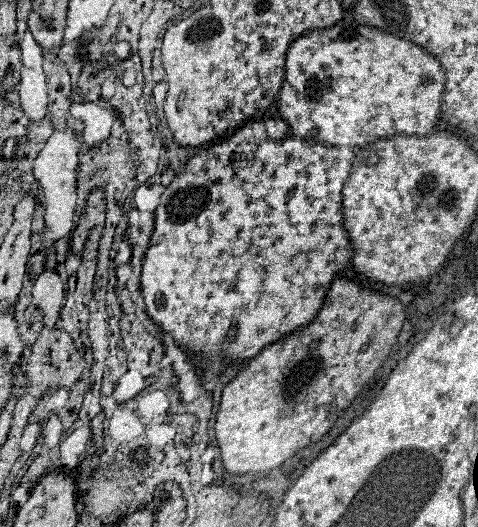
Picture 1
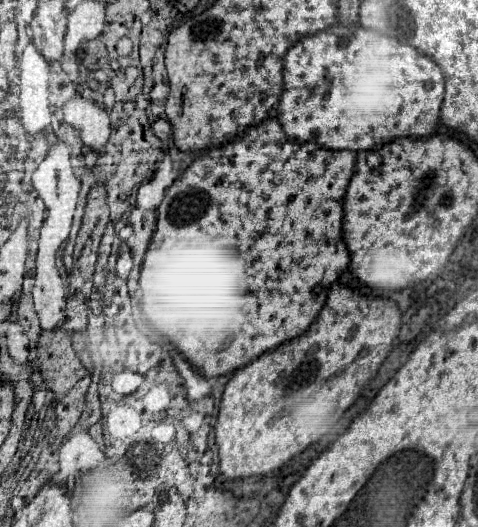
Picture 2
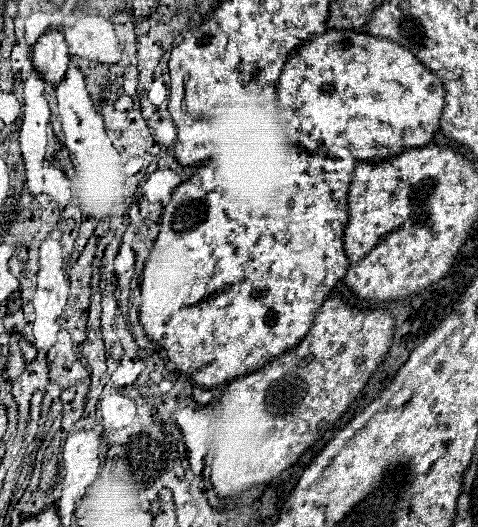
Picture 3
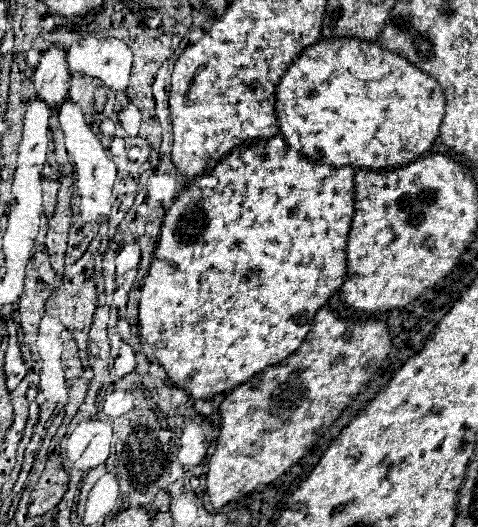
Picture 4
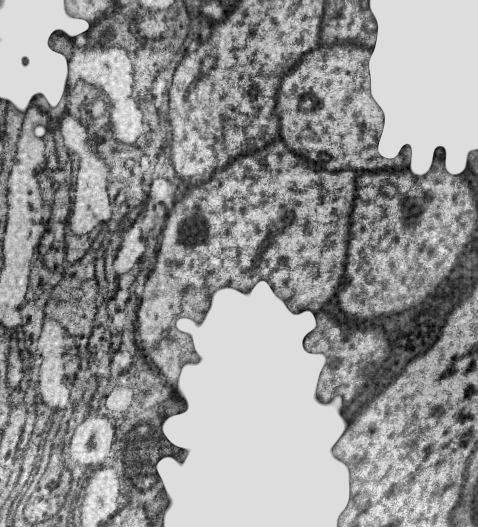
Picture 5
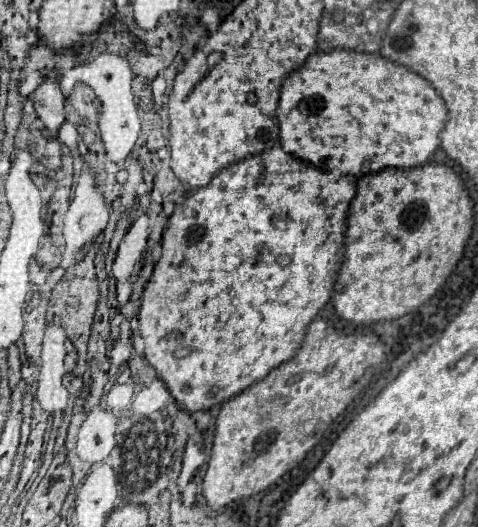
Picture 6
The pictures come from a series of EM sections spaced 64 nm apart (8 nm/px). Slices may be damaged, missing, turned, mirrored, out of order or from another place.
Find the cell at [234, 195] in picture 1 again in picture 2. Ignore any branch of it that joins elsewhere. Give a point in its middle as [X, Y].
[245, 246]

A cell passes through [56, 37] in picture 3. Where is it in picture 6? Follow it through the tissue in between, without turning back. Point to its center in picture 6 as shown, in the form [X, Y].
[48, 100]

